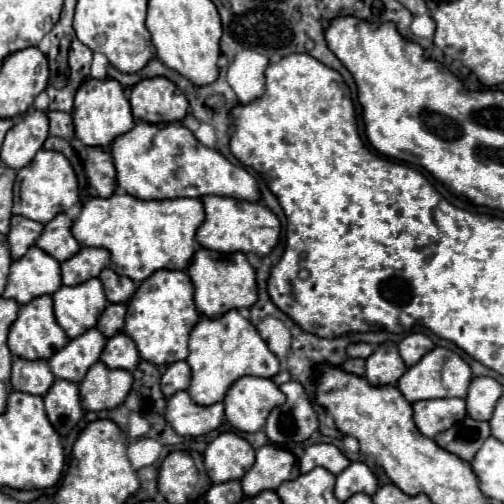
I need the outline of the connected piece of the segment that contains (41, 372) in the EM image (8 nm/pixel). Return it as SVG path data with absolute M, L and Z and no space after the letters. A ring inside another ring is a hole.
M14 357L12 361L12 387L16 391L32 393L32 395L46 395L46 387L54 381L54 375L50 375L50 369L46 367L44 359L20 359Z

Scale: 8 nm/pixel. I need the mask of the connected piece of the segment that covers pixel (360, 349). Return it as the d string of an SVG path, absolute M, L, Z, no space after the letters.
M350 343L348 349L346 349L348 357L358 355L358 357L364 357L364 359L366 359L366 355L370 355L370 351L374 351L374 347L370 347L368 343Z

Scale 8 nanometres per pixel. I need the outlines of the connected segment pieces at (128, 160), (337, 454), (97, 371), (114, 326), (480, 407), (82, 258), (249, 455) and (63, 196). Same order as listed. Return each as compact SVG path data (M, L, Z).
M136 121L136 125L128 133L118 135L112 141L110 151L116 167L118 187L138 199L174 199L174 197L204 197L204 195L222 195L222 197L234 197L244 201L260 199L258 185L246 169L232 165L224 155L220 155L220 151L200 145L200 141L192 135L192 131L178 121L174 123Z
M316 443L306 447L304 455L300 457L300 473L308 473L314 467L324 467L330 473L338 475L340 471L346 469L346 463L350 459L332 443Z
M102 361L94 363L80 383L80 403L84 409L100 411L118 407L132 387L132 373L108 369Z
M108 303L98 319L98 325L96 325L98 331L102 331L102 335L106 337L116 335L118 331L124 329L124 315L126 315L124 303Z
M474 377L468 395L466 395L466 411L472 419L490 419L494 411L494 403L502 395L502 385L492 377Z
M82 247L76 255L60 263L62 269L62 283L64 285L78 285L90 277L98 277L98 271L106 267L110 255L102 247Z
M224 431L208 443L204 465L212 483L242 479L242 475L254 465L254 447L240 435Z
M40 149L36 157L18 171L18 187L20 193L14 195L14 215L22 215L26 219L48 223L58 215L58 211L68 211L78 201L78 181L68 163L68 159L60 151Z

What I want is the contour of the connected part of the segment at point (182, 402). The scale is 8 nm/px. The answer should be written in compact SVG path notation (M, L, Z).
M178 391L168 399L166 405L166 421L178 435L206 435L222 423L224 405L214 403L212 407L200 407L192 403L186 391Z

